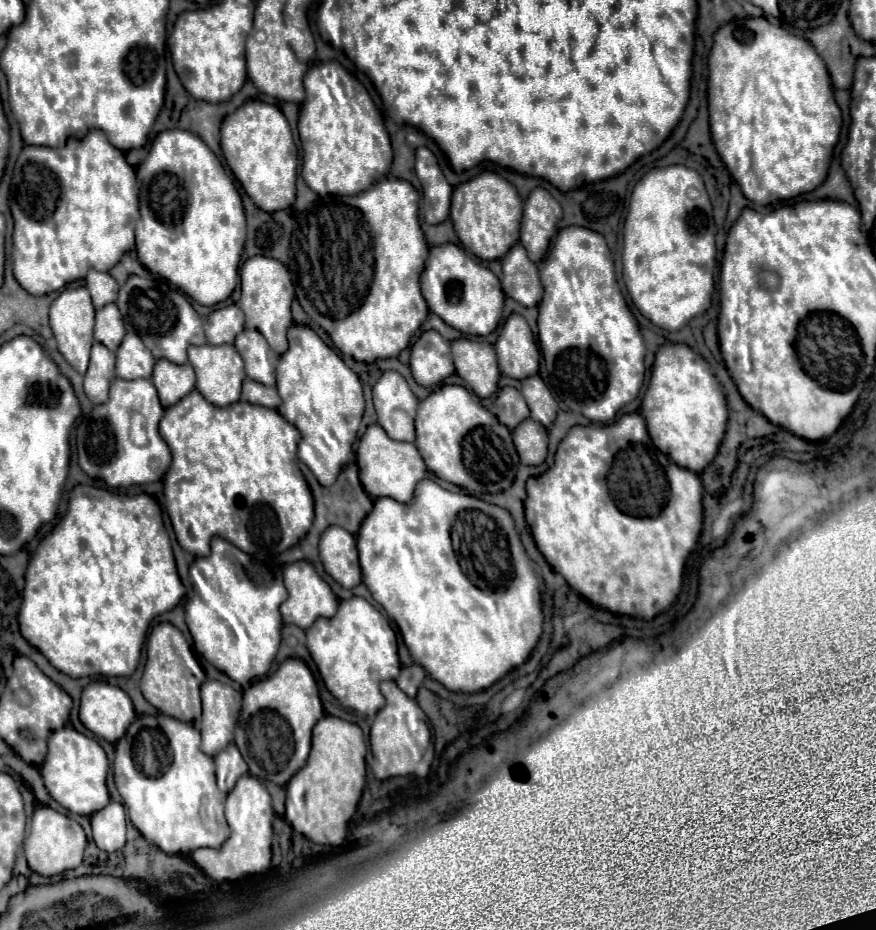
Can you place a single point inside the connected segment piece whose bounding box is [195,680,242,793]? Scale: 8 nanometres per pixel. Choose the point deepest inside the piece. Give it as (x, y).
(221, 703)

